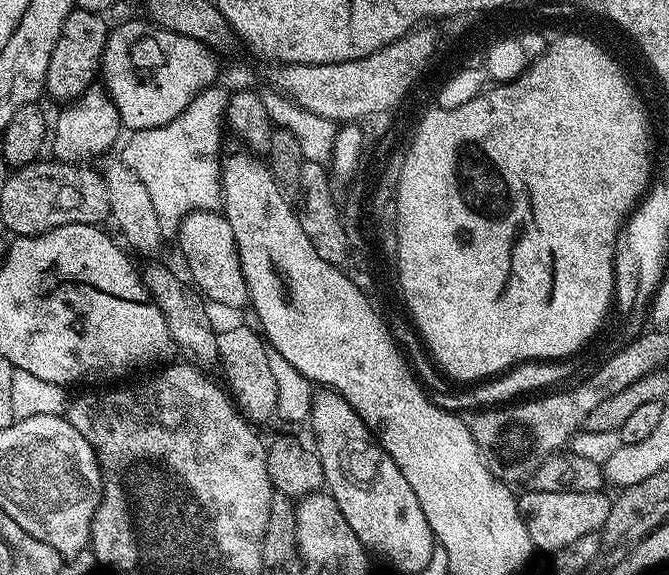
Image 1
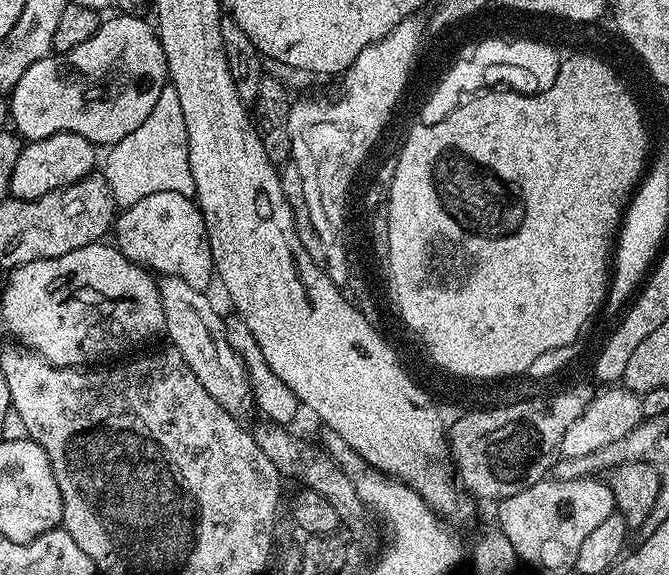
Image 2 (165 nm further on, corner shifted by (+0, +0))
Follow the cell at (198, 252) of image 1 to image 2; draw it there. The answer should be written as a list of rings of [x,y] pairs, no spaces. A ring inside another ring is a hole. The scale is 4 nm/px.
[[[174,190],[146,194],[117,215],[114,221],[115,236],[115,247],[119,248],[125,261],[137,260],[140,263],[137,265],[160,276],[176,275],[200,292],[207,293],[212,280],[214,284],[208,231],[204,225],[204,215],[200,213],[200,205],[192,196],[183,196]]]

